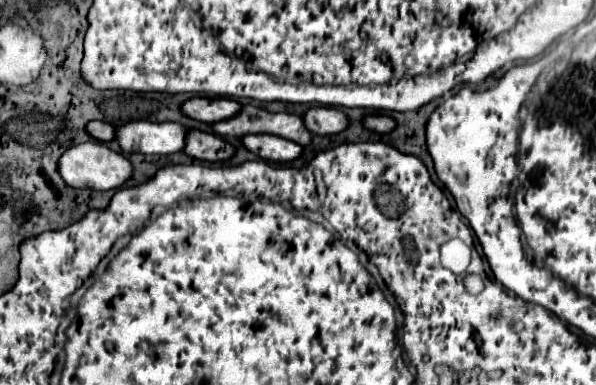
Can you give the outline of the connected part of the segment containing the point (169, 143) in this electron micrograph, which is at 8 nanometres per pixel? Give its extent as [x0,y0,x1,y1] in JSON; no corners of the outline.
[116,122,188,154]

